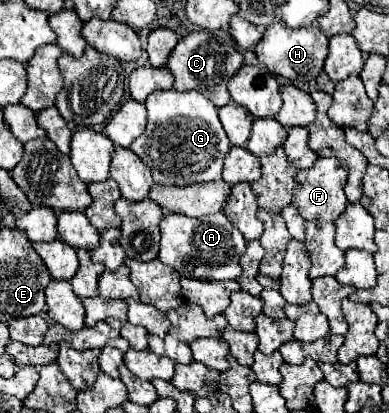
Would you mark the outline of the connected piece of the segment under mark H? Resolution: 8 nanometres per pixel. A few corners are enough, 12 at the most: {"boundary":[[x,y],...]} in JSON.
{"boundary":[[317,24],[265,28],[259,64],[295,84],[317,78],[327,36]]}

